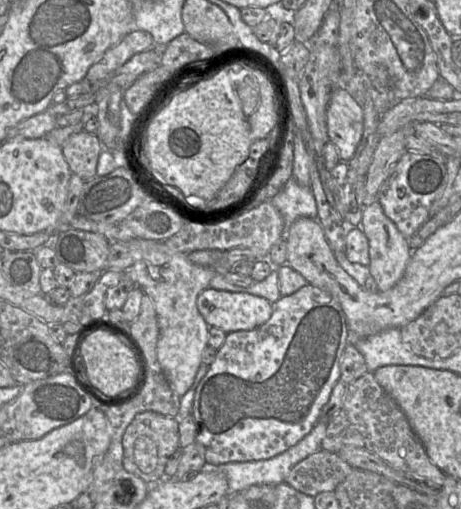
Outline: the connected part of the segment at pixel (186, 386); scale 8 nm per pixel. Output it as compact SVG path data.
M76 213L70 222L70 229L98 233L103 235L110 242L122 242L129 247L132 252L133 265L125 272L129 272L130 275L134 277L137 287L153 300L160 330L157 342L158 362L170 388L180 397L183 396L191 388L196 373L202 364L202 353L208 346L210 326L206 323L197 308L197 297L203 290L209 287L217 271L210 266L194 264L187 258L188 253L172 252L163 241L129 237L117 224L90 220Z

